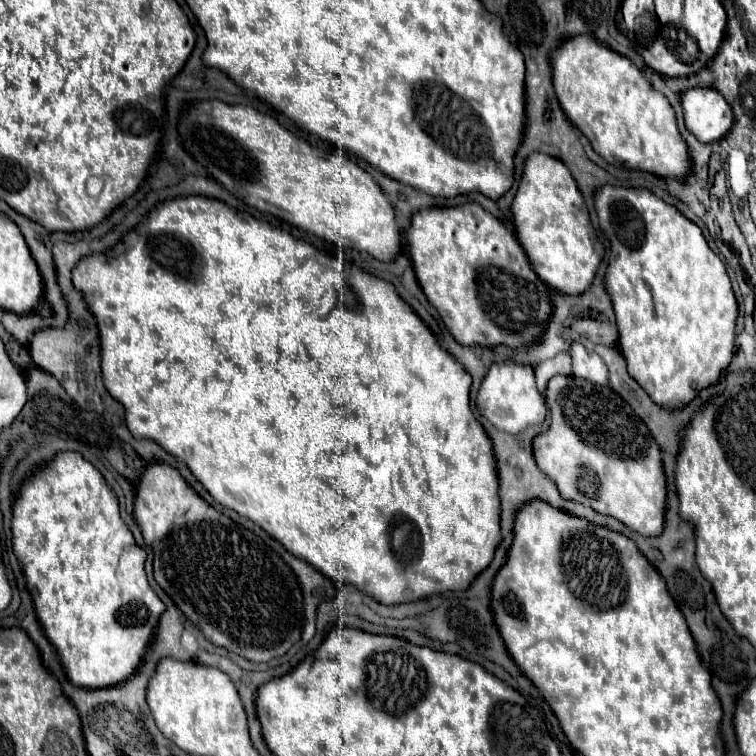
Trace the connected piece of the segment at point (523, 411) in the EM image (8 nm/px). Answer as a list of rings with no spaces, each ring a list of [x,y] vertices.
[[[512,359],[504,363],[492,363],[476,399],[480,415],[484,415],[494,427],[516,435],[518,431],[526,429],[528,425],[542,423],[546,417],[546,403],[544,395],[536,389],[534,383],[534,369],[530,365],[516,363]]]

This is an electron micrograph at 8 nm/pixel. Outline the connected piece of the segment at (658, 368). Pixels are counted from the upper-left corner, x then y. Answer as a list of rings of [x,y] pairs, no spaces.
[[[604,185],[604,187],[596,189],[596,193],[594,193],[594,209],[596,209],[598,223],[600,223],[604,237],[612,237],[612,243],[616,243],[616,257],[610,257],[610,263],[608,263],[608,269],[604,275],[604,287],[612,301],[612,307],[614,307],[614,315],[616,315],[616,323],[618,323],[618,349],[626,357],[628,373],[632,375],[632,379],[636,379],[640,383],[640,387],[660,407],[676,409],[684,403],[690,403],[700,389],[718,381],[720,371],[730,365],[732,355],[734,355],[734,325],[736,325],[736,317],[738,317],[738,305],[736,305],[736,297],[734,297],[726,267],[720,261],[720,257],[708,247],[700,227],[696,223],[692,223],[688,217],[684,217],[676,207],[668,205],[666,201],[662,201],[648,189],[624,189],[624,187],[616,187],[616,185]]]

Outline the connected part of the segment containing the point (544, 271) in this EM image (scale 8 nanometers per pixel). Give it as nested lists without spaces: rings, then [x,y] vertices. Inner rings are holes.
[[[532,153],[526,159],[518,195],[512,203],[512,221],[520,247],[544,283],[568,295],[580,295],[590,287],[604,247],[592,229],[580,191],[560,159],[544,153]]]

